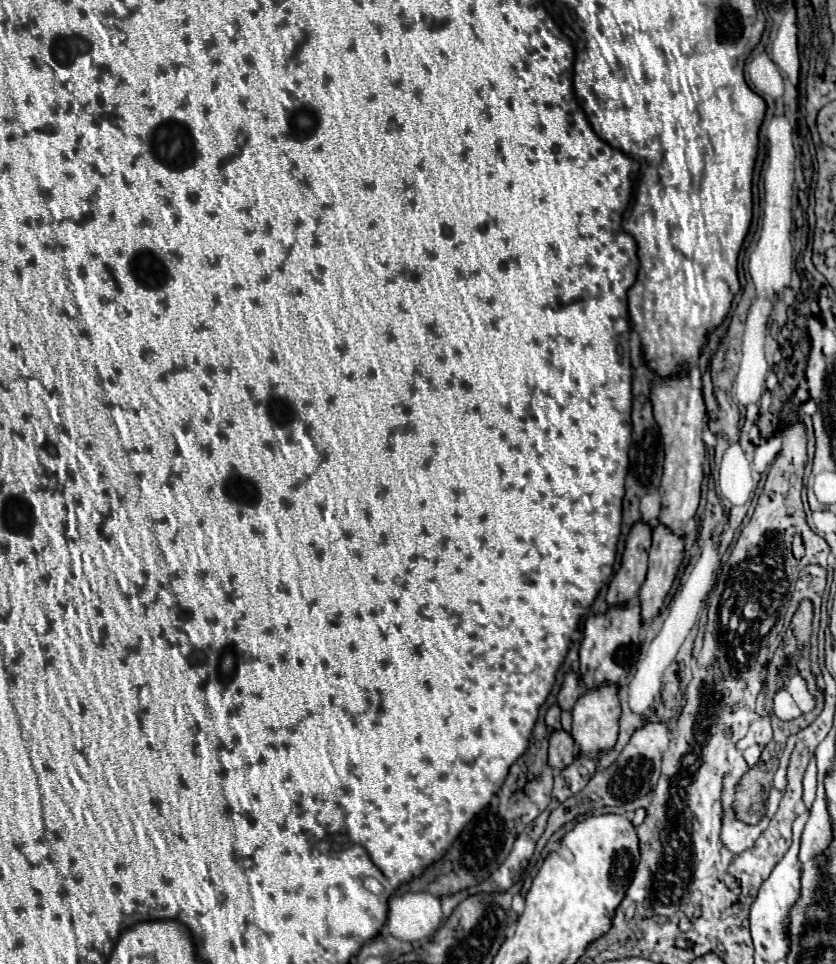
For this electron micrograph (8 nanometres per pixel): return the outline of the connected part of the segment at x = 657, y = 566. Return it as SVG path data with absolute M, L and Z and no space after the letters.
M656 525L652 529L648 577L638 595L642 607L642 621L652 619L664 605L664 599L684 559L684 545L686 539L682 535L676 535L668 525Z

